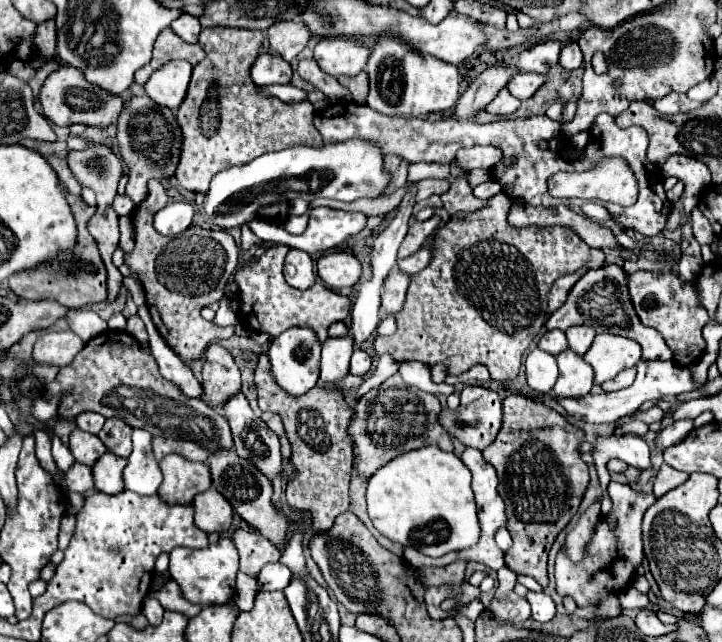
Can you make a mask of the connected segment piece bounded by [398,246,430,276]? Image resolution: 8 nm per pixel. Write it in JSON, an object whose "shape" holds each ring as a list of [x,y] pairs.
{"shape":[[[422,246],[416,254],[412,254],[410,258],[398,260],[398,268],[402,268],[404,274],[418,274],[420,270],[424,270],[430,262],[430,246]]]}

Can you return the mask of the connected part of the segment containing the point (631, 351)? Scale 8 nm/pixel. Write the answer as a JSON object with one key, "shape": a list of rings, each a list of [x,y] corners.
{"shape":[[[596,334],[590,350],[584,354],[584,360],[594,368],[596,384],[616,378],[624,368],[636,366],[640,360],[640,346],[634,340],[612,334]]]}

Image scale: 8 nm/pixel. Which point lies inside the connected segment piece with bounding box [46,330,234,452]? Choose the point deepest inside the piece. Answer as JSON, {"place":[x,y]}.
{"place":[112,375]}

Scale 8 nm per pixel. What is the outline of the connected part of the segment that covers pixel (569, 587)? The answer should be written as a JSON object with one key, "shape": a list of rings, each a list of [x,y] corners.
{"shape":[[[610,482],[608,494],[614,508],[598,522],[592,542],[588,544],[588,556],[580,564],[574,564],[560,550],[556,558],[556,590],[560,596],[572,596],[578,608],[594,606],[608,594],[624,590],[630,584],[638,564],[642,564],[642,516],[656,498],[652,494],[640,494],[620,482]]]}

